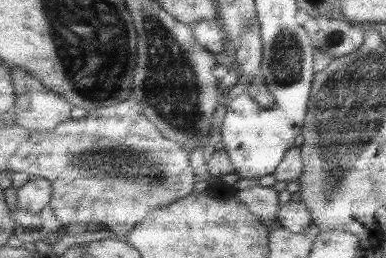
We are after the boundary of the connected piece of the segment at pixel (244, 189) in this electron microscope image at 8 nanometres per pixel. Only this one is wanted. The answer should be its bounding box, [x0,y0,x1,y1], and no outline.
[235,178,282,227]

